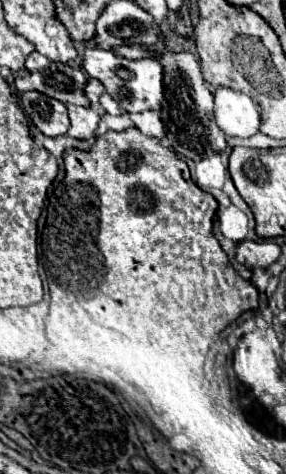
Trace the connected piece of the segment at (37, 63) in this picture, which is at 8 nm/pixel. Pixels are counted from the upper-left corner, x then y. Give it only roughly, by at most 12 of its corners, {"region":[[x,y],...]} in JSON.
{"region":[[38,51],[26,57],[24,67],[28,73],[48,67],[48,61]]}

